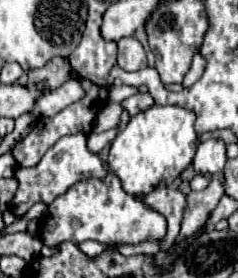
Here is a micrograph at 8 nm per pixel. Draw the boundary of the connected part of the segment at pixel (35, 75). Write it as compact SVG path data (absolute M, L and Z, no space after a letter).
M52 58L46 66L28 72L28 86L44 84L48 90L56 90L72 78L72 68L66 58Z

